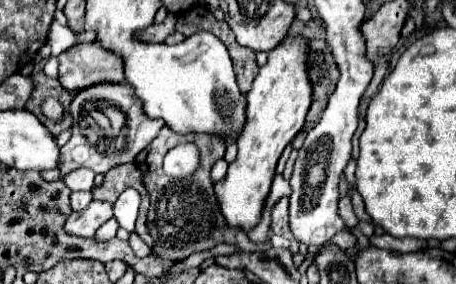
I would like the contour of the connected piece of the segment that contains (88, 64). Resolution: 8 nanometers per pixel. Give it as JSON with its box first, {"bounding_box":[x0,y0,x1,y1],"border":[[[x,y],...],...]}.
{"bounding_box":[59,43,123,93],"border":[[[83,43],[59,55],[59,81],[71,93],[91,83],[121,83],[123,65],[111,51],[103,51],[97,43]]]}

